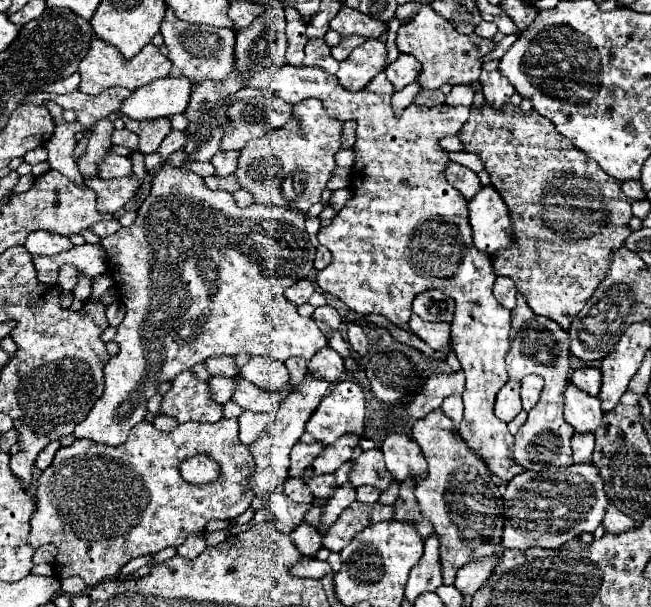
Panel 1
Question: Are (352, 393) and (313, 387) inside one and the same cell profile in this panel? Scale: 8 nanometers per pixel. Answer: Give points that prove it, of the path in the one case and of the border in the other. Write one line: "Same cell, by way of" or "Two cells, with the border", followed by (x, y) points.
Two cells, with the border (305, 432), (306, 422), (310, 420), (310, 416), (312, 416), (318, 404), (320, 404), (322, 398), (326, 397), (327, 393), (332, 389), (332, 384)

